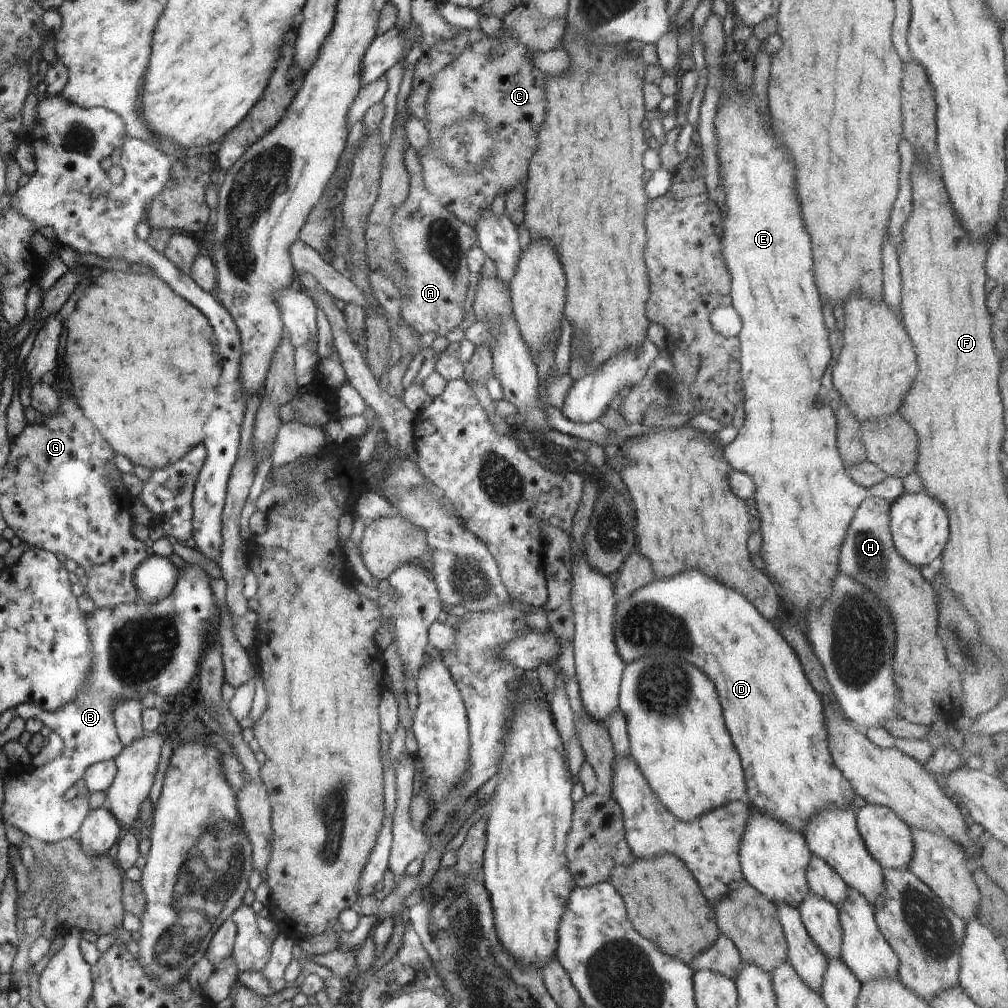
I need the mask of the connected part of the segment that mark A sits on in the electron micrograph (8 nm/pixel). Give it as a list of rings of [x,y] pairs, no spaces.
[[[410,146],[404,152],[404,166],[409,174],[408,198],[394,210],[390,226],[390,236],[398,250],[398,262],[402,262],[408,286],[401,318],[420,335],[434,332],[438,337],[446,337],[465,318],[464,304],[470,284],[466,255],[478,244],[478,238],[471,226],[460,222],[426,190],[420,156]]]

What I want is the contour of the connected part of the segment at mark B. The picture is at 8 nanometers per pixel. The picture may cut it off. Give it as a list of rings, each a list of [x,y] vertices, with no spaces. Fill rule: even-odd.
[[[189,563],[184,569],[178,569],[178,580],[170,596],[148,604],[137,601],[133,604],[122,604],[114,608],[95,608],[90,612],[90,618],[86,622],[89,627],[90,640],[93,642],[93,666],[90,668],[88,686],[78,694],[78,698],[70,705],[62,709],[47,711],[36,704],[24,703],[16,708],[16,714],[23,719],[38,719],[43,726],[52,730],[52,733],[60,735],[64,743],[62,756],[55,758],[48,765],[44,764],[30,770],[22,776],[8,777],[3,785],[5,790],[2,805],[3,822],[7,826],[15,826],[24,832],[26,839],[36,838],[46,843],[57,843],[61,840],[77,837],[80,826],[90,812],[88,797],[77,796],[72,800],[64,800],[64,792],[82,778],[84,770],[98,762],[114,760],[124,747],[120,735],[117,733],[117,725],[114,722],[114,707],[120,700],[136,700],[142,702],[147,694],[159,696],[178,696],[184,692],[201,664],[204,649],[211,635],[216,633],[216,621],[219,618],[219,608],[216,607],[215,597],[210,589],[210,578],[201,564]]]

